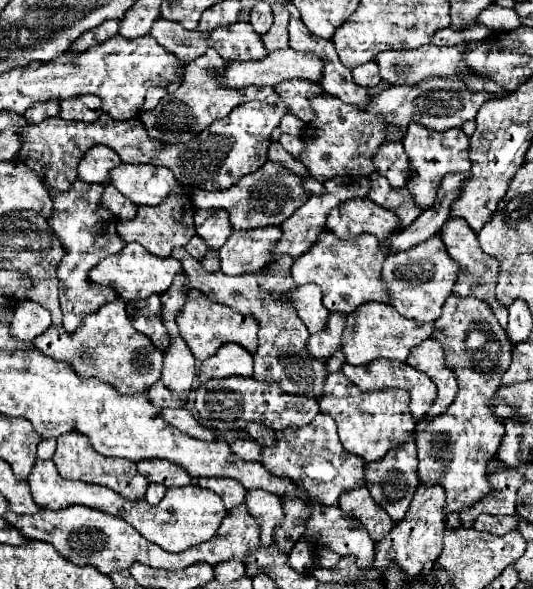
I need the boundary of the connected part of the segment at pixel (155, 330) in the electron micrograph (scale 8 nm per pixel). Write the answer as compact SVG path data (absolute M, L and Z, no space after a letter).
M158 309L158 317L144 317L144 315L136 315L134 319L130 319L136 331L142 331L146 337L152 339L152 343L160 349L168 347L168 331L160 319L160 309Z

